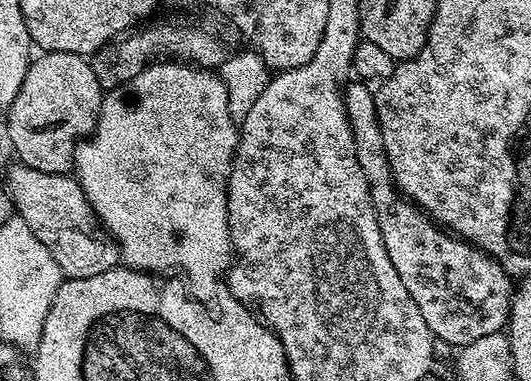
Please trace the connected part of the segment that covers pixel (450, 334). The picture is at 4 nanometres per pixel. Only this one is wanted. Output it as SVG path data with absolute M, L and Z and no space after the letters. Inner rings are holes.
M354 83L346 85L345 99L357 162L369 186L373 214L377 214L381 242L385 242L385 254L389 254L389 262L393 262L393 270L397 270L405 290L409 290L409 298L417 302L417 310L421 310L425 326L429 326L436 341L443 343L444 340L456 346L504 331L511 314L512 277L486 252L471 247L467 241L436 224L413 201L401 195L385 154L385 138L381 138L375 93L366 83Z

